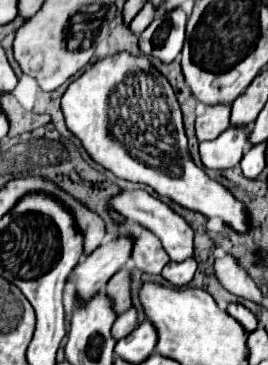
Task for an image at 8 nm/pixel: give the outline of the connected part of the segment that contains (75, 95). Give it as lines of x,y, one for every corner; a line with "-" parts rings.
120,52
92,64
80,78
76,78
62,96
62,112
66,118
68,130
80,140
84,150
94,158
96,164
110,170
114,176
130,182
142,182
152,186
160,196
170,198
172,202
196,210
208,218
222,218
234,230
244,232
248,228
246,208
236,200
222,184
210,180
202,168
198,168
188,152
188,140
182,126
182,112
176,102
174,90
168,80
152,68
146,56
130,56

